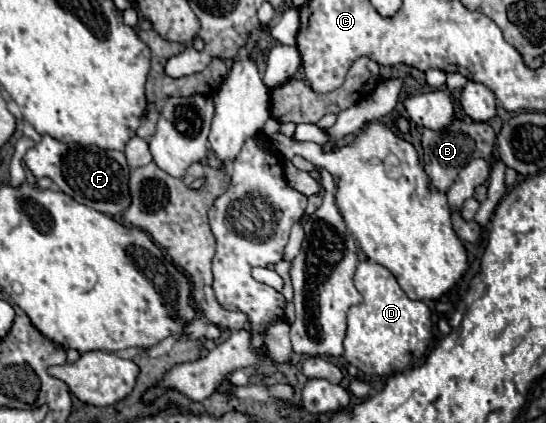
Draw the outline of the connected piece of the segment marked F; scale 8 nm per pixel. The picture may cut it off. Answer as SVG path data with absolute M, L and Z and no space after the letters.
M48 135L40 139L32 149L26 151L24 163L34 173L36 179L50 177L66 195L74 201L92 207L110 217L118 217L130 205L128 193L128 175L130 167L122 151L108 151L98 147L82 147L82 145L66 145Z

